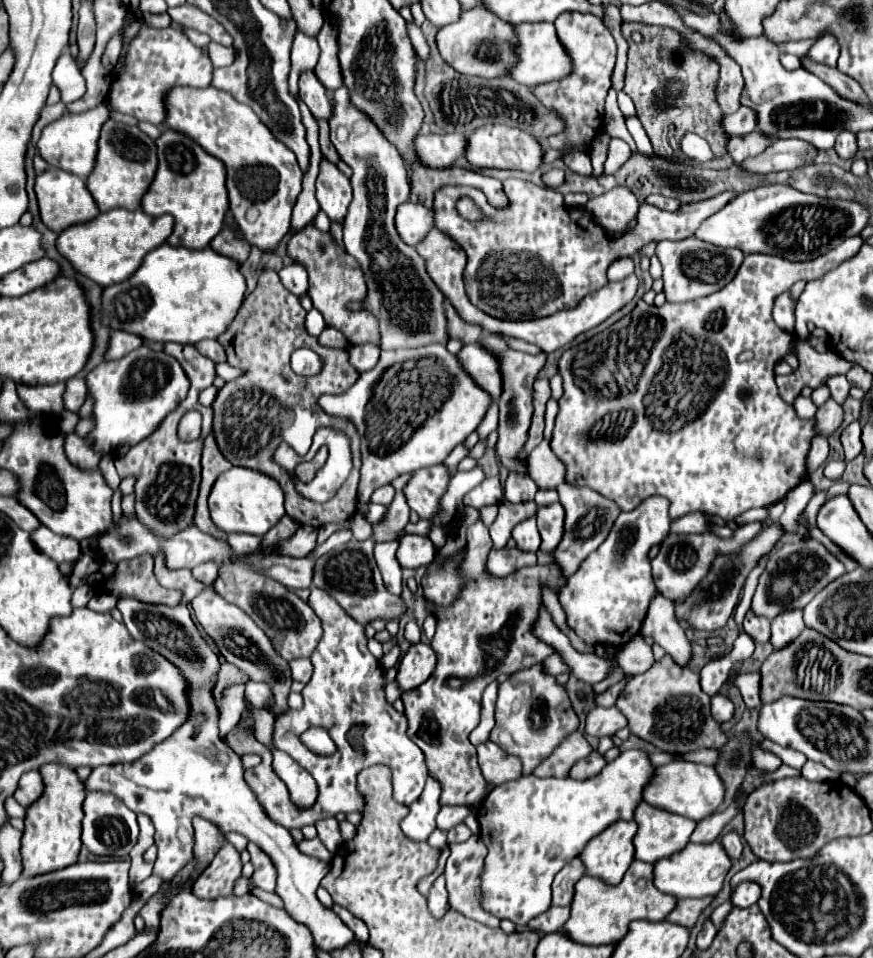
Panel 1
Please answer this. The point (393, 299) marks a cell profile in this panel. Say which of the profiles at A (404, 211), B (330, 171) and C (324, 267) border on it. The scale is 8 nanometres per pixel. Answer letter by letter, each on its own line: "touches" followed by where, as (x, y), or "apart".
A: touches (397, 229)
B: touches (351, 199)
C: touches (364, 296)

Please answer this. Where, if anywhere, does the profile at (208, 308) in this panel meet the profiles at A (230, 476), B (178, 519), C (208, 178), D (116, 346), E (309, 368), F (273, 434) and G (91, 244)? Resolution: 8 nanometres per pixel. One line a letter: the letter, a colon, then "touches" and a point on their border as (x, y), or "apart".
A: apart
B: touches (178, 342)
C: touches (187, 246)
D: touches (131, 332)
E: apart
F: touches (233, 319)
G: touches (138, 268)

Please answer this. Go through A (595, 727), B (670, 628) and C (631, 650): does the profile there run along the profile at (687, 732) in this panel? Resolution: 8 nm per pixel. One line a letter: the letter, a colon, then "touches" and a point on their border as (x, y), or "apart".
A: touches (622, 713)
B: touches (675, 661)
C: touches (645, 671)

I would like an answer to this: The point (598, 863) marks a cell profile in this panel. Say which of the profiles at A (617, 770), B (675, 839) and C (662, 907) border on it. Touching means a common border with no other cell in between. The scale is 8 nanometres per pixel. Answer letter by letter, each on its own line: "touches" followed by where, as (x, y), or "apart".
A: touches (603, 830)
B: touches (633, 838)
C: touches (608, 882)

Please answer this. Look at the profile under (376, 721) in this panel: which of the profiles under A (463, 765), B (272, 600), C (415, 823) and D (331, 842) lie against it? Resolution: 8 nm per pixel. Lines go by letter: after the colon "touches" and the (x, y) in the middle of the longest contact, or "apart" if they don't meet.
A: touches (415, 743)
B: touches (320, 626)
C: touches (421, 792)
D: touches (323, 819)

